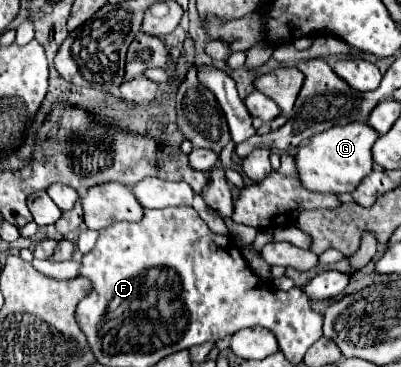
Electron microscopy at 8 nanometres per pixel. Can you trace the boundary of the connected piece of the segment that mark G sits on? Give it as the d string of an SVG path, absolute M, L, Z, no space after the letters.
M350 122L346 126L334 126L326 132L312 136L304 146L298 148L296 166L300 172L300 180L308 190L316 192L352 192L362 178L372 172L372 146L378 140L376 130L372 130L364 122Z

